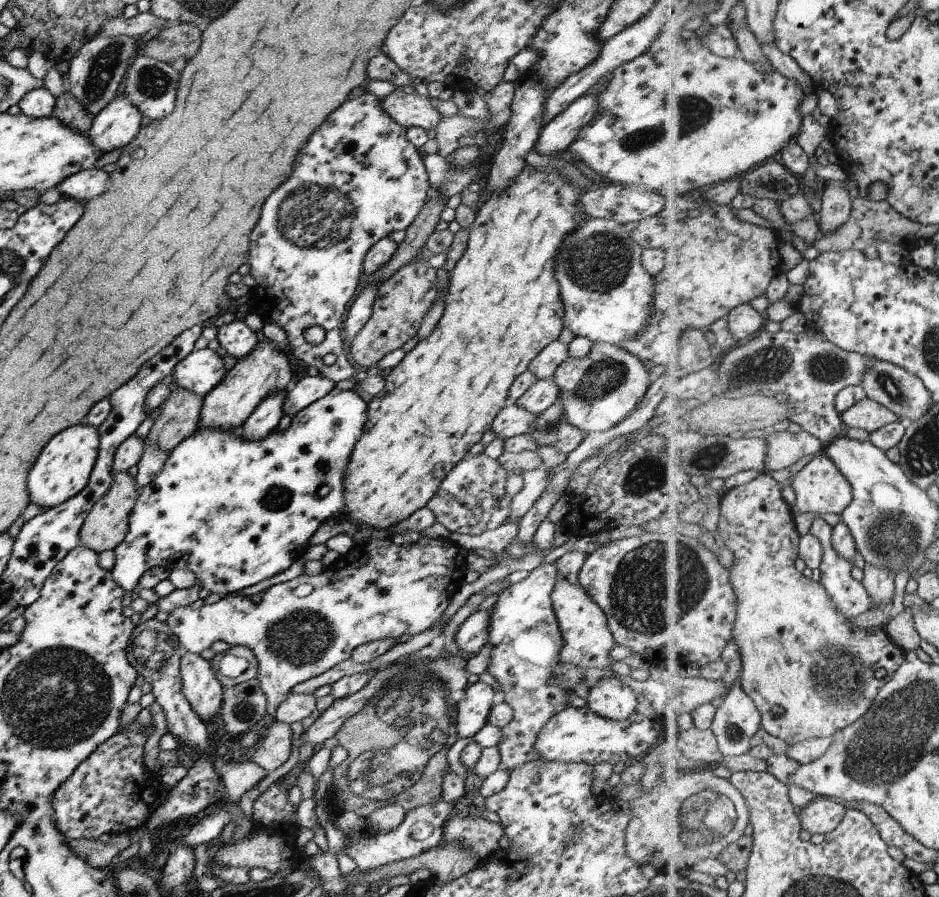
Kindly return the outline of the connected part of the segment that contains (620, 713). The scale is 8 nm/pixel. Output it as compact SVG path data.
M617 678L599 680L589 688L586 706L593 714L609 721L623 722L631 714L645 705L646 698L638 698L629 686L621 684Z

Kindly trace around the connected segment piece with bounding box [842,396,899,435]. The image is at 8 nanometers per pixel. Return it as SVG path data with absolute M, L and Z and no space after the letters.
M866 396L859 404L851 406L851 409L842 415L842 421L849 428L864 429L870 435L887 424L899 422L899 416L883 404L879 404L877 400Z

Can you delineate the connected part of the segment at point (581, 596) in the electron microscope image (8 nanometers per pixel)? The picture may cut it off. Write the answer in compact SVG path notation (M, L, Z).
M573 551L555 560L554 568L557 574L550 595L550 604L561 634L559 662L582 668L609 669L615 660L611 659L608 653L615 642L607 629L606 618L601 608L585 594L585 590L577 582L577 572L586 556L583 552Z

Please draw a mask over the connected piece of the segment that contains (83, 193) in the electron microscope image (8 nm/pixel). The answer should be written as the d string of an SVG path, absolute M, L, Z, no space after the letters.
M91 167L65 178L63 182L57 184L56 189L61 192L62 197L73 198L81 202L81 200L93 198L95 194L101 194L105 182L107 182L107 174L101 168Z

